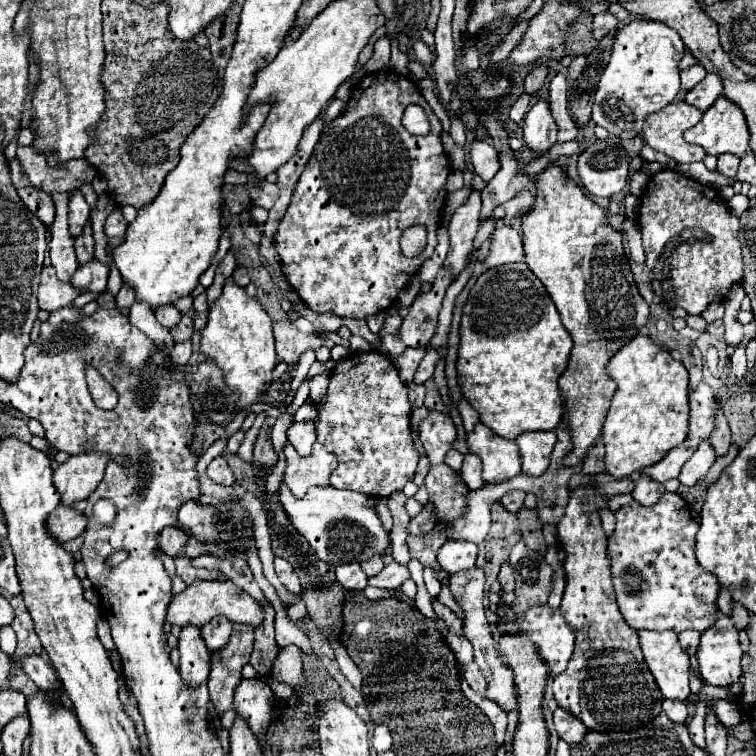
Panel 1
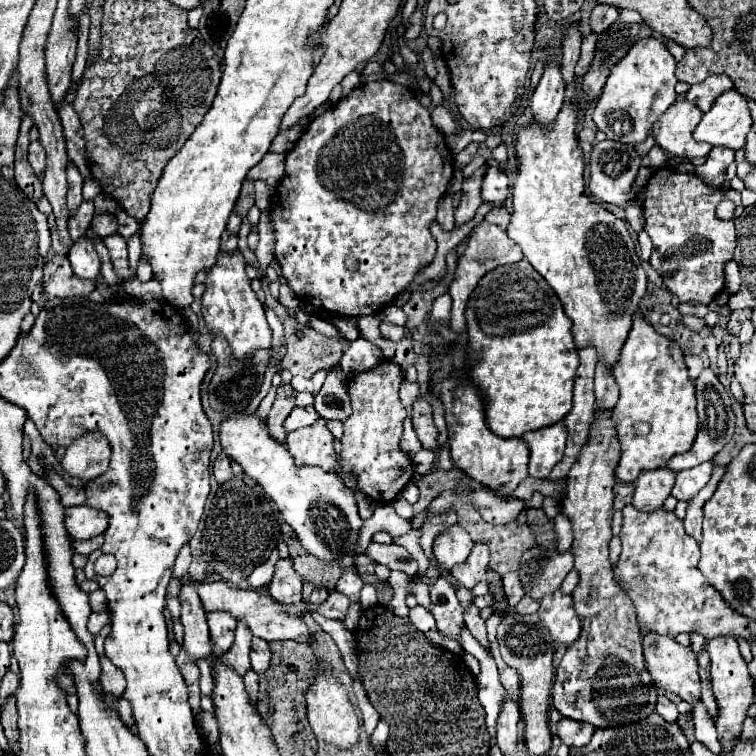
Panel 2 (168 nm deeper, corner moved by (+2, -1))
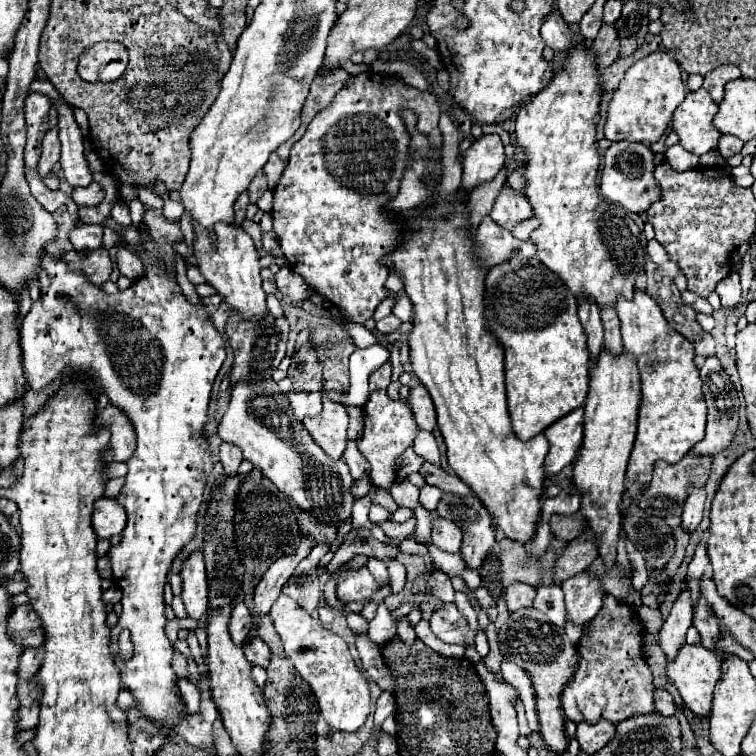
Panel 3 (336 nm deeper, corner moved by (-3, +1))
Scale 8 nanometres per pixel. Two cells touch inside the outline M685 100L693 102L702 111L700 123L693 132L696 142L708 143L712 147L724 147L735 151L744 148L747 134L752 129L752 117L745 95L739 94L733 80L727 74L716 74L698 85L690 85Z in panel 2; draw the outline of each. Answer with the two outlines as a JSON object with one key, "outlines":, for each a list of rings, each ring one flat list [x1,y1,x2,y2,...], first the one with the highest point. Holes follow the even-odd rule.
{"outlines":[[[716,74,706,78,701,84,690,85,684,98,696,104,702,113,706,113,718,96,732,89,735,89,734,83,727,74]],[[732,89,718,96,710,110,703,113,693,138,696,142,708,143,712,147,738,151,744,148,752,124,745,95]]]}

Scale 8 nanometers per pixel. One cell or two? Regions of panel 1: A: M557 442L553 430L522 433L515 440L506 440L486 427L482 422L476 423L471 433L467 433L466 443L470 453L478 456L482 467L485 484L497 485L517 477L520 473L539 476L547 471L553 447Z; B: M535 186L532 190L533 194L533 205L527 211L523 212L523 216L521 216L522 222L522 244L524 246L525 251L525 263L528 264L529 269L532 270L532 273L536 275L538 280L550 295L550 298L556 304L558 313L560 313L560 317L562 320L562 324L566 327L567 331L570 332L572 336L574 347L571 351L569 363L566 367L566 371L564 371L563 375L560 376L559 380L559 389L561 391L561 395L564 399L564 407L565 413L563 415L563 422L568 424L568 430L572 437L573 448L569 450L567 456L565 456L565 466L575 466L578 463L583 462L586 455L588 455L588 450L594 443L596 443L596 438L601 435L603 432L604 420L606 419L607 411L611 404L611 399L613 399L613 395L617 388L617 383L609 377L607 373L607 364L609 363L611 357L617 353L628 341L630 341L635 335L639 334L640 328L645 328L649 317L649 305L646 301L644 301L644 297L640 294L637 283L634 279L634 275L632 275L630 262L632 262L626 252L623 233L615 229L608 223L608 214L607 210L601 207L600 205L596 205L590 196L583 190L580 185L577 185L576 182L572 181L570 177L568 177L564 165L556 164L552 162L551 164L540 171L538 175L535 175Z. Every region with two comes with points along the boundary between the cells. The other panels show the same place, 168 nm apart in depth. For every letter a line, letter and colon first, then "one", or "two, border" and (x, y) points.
A: two, border (515, 439), (520, 455), (523, 471)
B: one

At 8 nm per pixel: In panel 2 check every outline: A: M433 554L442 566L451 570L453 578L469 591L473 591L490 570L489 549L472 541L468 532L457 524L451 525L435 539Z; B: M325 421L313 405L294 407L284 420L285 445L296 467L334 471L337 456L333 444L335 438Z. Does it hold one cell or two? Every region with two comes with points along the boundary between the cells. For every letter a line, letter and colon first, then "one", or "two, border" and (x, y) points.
A: two, border (474, 542), (465, 561), (451, 570)
B: two, border (320, 416), (312, 425), (287, 433)

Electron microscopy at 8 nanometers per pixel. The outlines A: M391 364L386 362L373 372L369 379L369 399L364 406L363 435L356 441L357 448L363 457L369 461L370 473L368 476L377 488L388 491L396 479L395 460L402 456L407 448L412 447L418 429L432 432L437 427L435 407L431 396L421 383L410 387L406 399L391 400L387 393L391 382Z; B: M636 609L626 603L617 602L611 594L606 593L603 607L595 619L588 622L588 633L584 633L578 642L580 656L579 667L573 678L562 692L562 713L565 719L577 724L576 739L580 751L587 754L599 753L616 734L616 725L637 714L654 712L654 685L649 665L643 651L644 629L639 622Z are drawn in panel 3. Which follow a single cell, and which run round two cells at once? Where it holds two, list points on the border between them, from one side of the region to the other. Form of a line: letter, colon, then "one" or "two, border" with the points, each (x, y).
A: two, border (406, 399), (415, 425), (418, 428)
B: two, border (577, 724), (580, 721), (593, 724), (600, 720), (607, 720), (615, 725)

